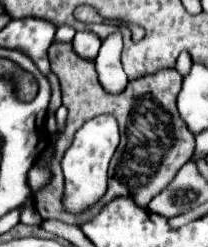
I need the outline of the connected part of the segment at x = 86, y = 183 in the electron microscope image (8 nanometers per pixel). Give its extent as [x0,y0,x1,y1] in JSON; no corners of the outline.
[62,114,117,214]

